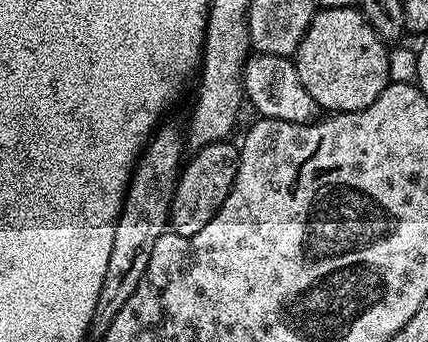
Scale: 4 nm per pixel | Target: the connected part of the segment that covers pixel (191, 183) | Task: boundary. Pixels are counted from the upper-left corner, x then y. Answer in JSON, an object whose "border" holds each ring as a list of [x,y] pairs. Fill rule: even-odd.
{"border":[[[230,140],[215,142],[193,153],[190,160],[182,166],[179,182],[175,184],[175,194],[171,200],[170,228],[177,235],[192,237],[217,215],[225,203],[235,182],[239,166],[239,149],[230,145]],[[191,161],[191,162],[190,162]]]}

